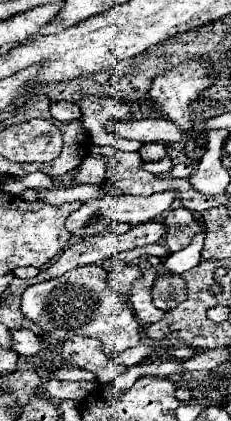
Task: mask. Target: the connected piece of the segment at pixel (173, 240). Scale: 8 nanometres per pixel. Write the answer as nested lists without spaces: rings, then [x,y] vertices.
[[[184,207],[170,209],[166,213],[166,217],[162,219],[162,223],[166,225],[164,241],[166,241],[166,245],[168,245],[168,249],[172,253],[184,249],[192,241],[192,237],[196,235],[196,231],[198,231],[198,227],[194,223],[194,215]]]

